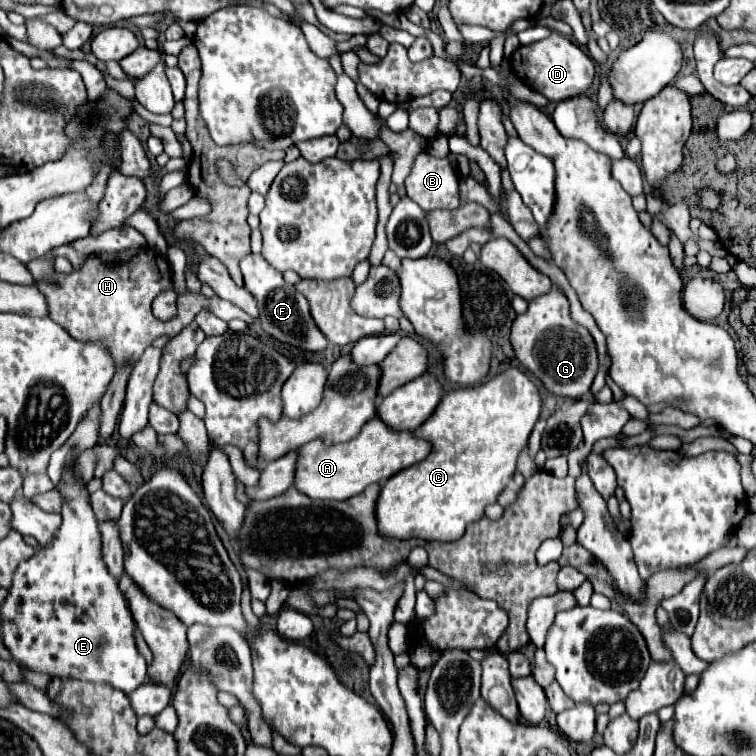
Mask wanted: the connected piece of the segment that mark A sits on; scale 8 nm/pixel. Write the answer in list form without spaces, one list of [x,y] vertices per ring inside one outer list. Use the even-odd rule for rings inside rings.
[[[378,417],[370,419],[362,431],[346,443],[336,443],[332,447],[324,447],[324,443],[314,441],[306,443],[298,449],[296,461],[296,479],[294,487],[300,493],[312,499],[332,499],[346,501],[352,495],[358,495],[372,483],[384,483],[398,471],[422,461],[430,453],[430,443],[424,439],[416,439],[408,431],[392,431]]]

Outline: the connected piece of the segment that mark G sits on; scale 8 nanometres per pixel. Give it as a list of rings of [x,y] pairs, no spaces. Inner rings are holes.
[[[560,289],[530,301],[528,311],[512,323],[510,343],[516,359],[542,381],[544,389],[560,397],[578,397],[590,393],[590,385],[598,371],[596,343],[586,327],[580,327],[570,317],[570,303]]]

